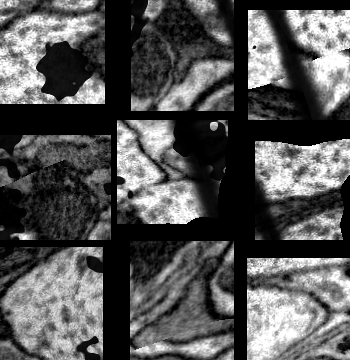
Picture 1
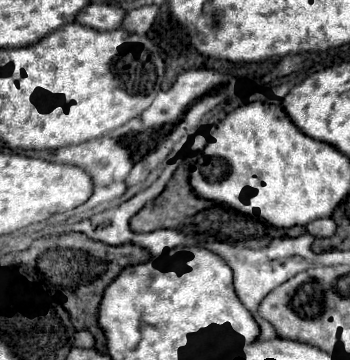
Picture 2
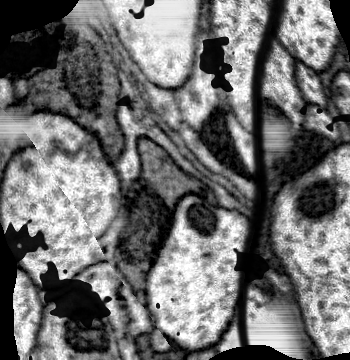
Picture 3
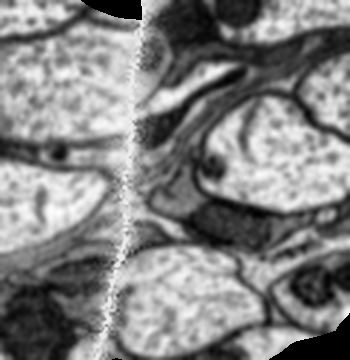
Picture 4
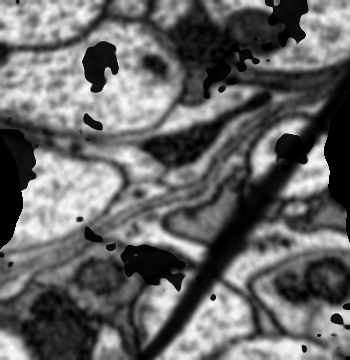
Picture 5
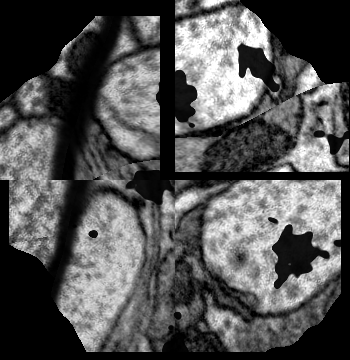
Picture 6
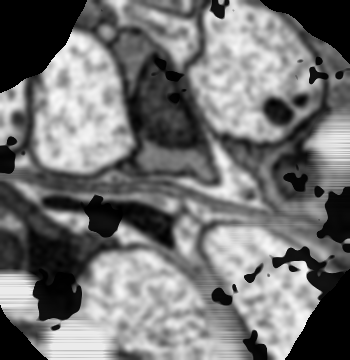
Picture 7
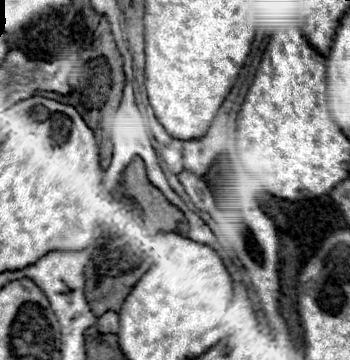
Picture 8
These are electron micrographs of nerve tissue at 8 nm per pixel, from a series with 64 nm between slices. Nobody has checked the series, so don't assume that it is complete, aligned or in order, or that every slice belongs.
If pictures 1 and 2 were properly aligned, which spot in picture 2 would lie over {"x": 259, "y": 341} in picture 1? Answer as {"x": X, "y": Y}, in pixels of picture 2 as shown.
{"x": 14, "y": 204}

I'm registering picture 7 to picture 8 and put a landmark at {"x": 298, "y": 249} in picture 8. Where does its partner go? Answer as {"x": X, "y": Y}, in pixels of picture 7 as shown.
{"x": 33, "y": 232}

